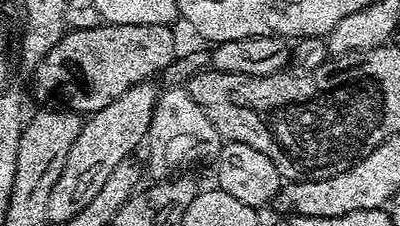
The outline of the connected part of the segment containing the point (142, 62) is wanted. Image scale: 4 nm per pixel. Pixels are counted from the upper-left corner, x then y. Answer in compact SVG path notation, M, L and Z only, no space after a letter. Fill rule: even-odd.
M101 24L97 28L84 30L67 30L63 39L39 61L39 67L33 71L35 86L45 93L51 94L59 90L59 94L68 102L66 105L80 115L98 115L106 111L129 88L146 83L151 77L162 75L163 70L177 57L175 50L175 34L171 26L150 26L141 24Z

